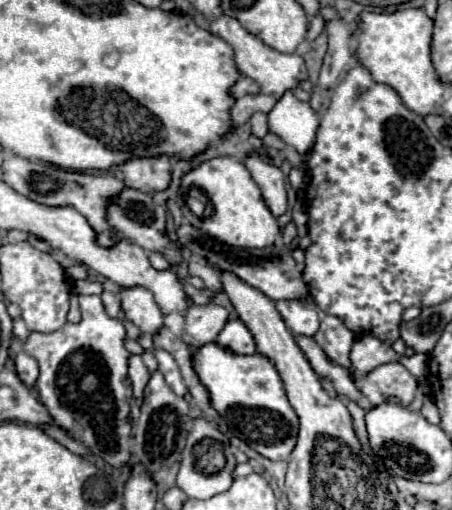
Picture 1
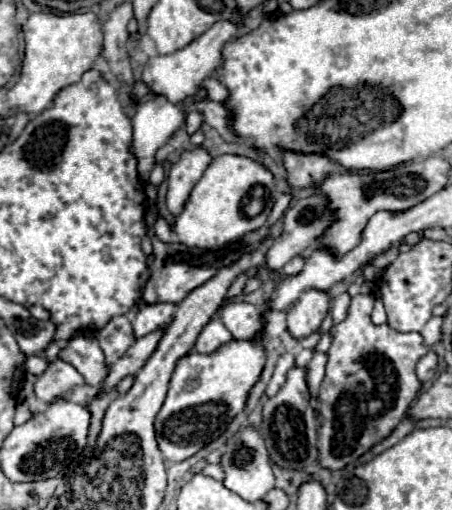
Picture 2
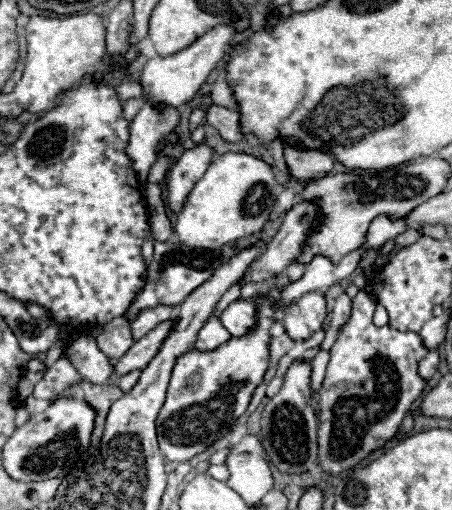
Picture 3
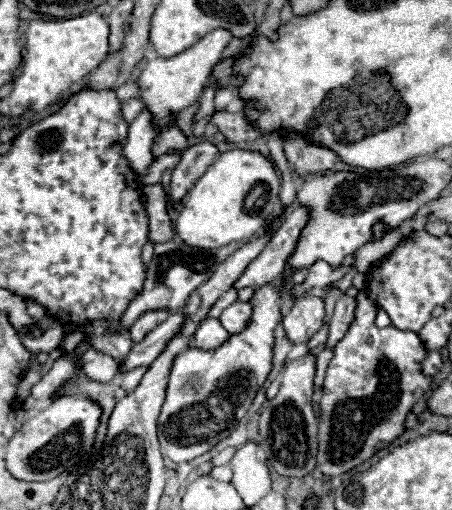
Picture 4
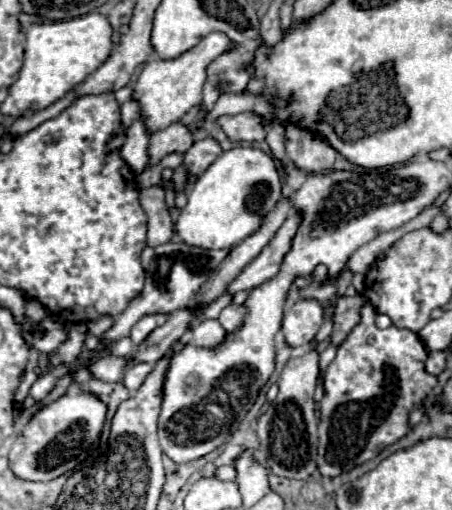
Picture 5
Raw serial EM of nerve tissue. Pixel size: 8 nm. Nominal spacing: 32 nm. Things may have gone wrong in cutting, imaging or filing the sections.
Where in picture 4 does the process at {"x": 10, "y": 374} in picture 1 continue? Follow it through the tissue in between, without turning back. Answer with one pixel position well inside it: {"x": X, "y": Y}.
{"x": 448, "y": 401}

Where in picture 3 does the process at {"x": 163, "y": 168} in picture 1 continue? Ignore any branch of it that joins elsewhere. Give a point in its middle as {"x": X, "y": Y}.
{"x": 305, "y": 164}

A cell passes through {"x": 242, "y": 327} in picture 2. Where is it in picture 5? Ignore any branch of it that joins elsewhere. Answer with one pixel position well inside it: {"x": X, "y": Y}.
{"x": 231, "y": 318}

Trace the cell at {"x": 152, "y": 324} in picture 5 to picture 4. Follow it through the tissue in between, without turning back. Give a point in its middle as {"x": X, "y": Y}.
{"x": 143, "y": 327}

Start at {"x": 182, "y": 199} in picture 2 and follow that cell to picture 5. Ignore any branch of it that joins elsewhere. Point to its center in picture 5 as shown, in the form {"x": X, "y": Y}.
{"x": 205, "y": 151}

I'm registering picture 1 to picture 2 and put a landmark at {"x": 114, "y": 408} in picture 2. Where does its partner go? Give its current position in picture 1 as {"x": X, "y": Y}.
{"x": 337, "y": 408}

